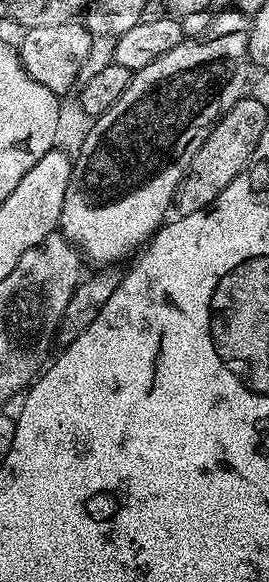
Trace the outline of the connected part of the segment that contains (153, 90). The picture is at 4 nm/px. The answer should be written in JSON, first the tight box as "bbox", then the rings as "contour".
{"bbox":[60,32,252,266],"contour":[[[245,32],[222,33],[219,37],[214,36],[210,35],[205,39],[183,40],[181,45],[175,47],[174,52],[168,55],[160,55],[160,59],[153,61],[149,69],[141,70],[140,75],[135,76],[128,83],[124,95],[120,95],[120,99],[116,99],[116,103],[112,103],[112,107],[108,107],[108,111],[104,111],[104,115],[93,118],[91,125],[94,126],[87,131],[86,138],[83,139],[82,146],[78,149],[78,158],[75,156],[72,161],[70,182],[64,191],[64,207],[62,208],[60,232],[72,246],[77,247],[83,254],[86,252],[92,260],[99,261],[99,266],[113,266],[115,263],[118,263],[114,261],[124,260],[133,249],[139,248],[138,250],[141,250],[153,238],[154,234],[162,228],[168,217],[166,212],[171,212],[174,203],[174,193],[178,190],[178,184],[190,172],[190,164],[196,155],[196,151],[200,151],[202,140],[206,138],[210,128],[218,122],[218,118],[227,109],[231,109],[241,97],[247,96],[248,78],[251,76],[250,69],[252,70],[252,65],[246,52],[247,34]]]}

